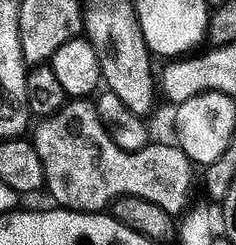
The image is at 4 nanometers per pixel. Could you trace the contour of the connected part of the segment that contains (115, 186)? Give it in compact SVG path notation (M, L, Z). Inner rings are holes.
M69 101L59 113L55 116L51 116L48 119L43 119L38 125L39 128L36 132L36 136L33 137L33 144L35 150L40 155L40 160L42 161L42 166L44 167L45 174L45 187L47 192L49 191L51 196L54 198L55 204L59 209L69 212L78 213L94 213L96 215L105 213L113 204L119 201L122 197L138 197L147 200L148 202L153 202L154 205L162 206L162 210L171 212L173 214L184 214L189 211L190 202L188 199L192 196L192 183L197 183L198 176L194 174L196 171L196 166L193 164L192 160L188 155L179 147L179 145L172 144L156 144L156 142L149 144L147 147L143 148L142 151L130 152L124 151L120 146L118 146L112 138L110 138L109 131L106 130L106 126L102 125L102 120L98 117L98 112L95 103L91 101Z

